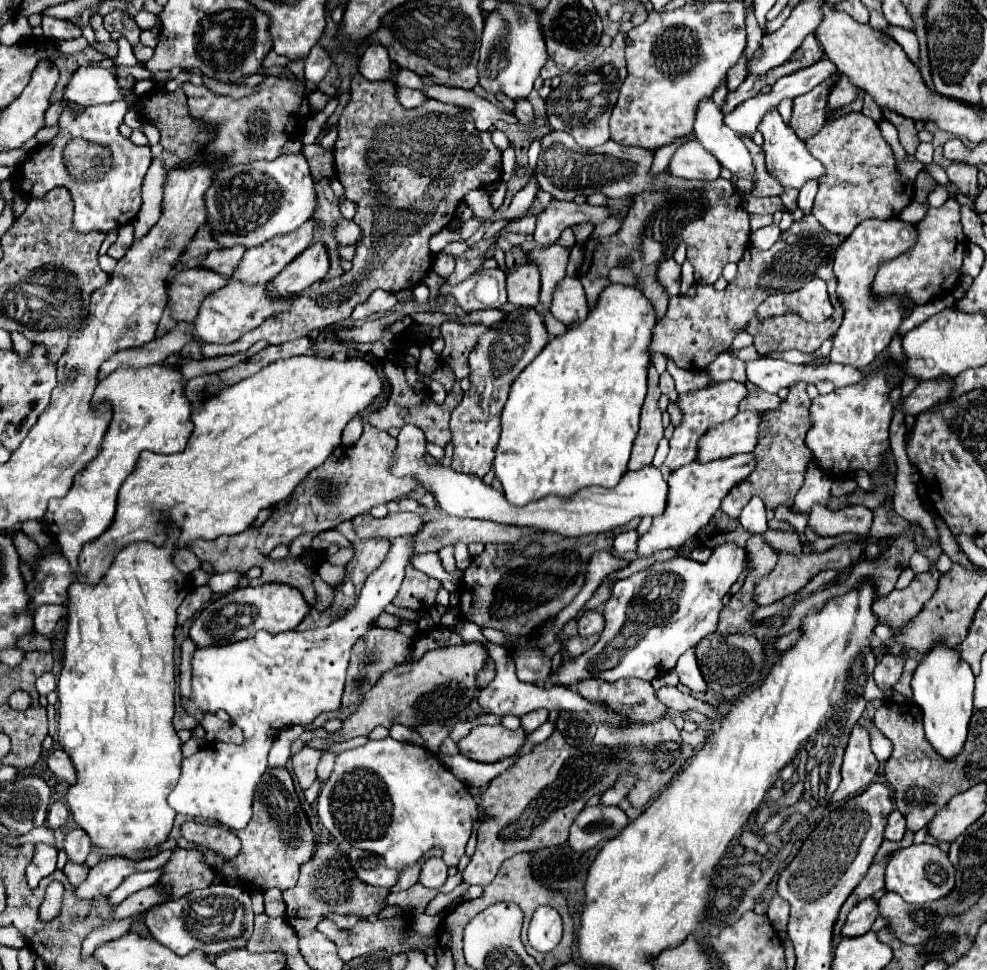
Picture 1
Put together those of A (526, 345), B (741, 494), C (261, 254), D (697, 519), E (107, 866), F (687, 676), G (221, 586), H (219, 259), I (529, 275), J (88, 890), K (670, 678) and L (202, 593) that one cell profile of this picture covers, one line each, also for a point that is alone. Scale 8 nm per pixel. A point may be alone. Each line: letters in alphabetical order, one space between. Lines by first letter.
A
B
C
D
E J
F
G
H
I
K
L

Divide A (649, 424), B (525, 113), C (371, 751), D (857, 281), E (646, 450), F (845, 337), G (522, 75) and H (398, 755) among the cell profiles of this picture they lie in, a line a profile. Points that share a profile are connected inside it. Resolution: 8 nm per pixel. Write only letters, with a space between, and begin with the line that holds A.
A E
B
C H
D F
G

